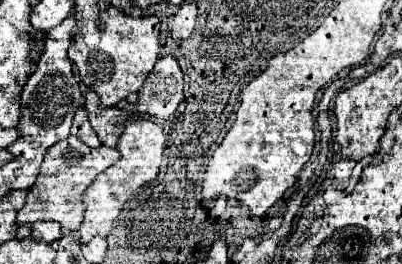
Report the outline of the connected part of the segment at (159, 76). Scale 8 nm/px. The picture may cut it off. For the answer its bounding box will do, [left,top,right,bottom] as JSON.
[138,56,182,118]

